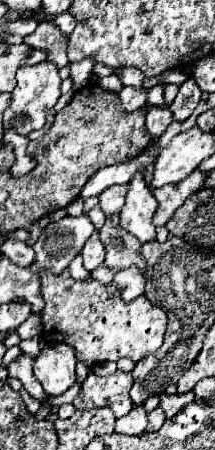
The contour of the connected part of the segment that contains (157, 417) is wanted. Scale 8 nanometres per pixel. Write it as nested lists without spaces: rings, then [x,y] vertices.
[[[155,408],[155,410],[153,410],[153,412],[149,412],[147,416],[149,416],[149,424],[147,424],[147,430],[151,430],[151,432],[159,430],[159,428],[163,426],[163,422],[165,422],[165,412],[163,412],[161,408]]]

